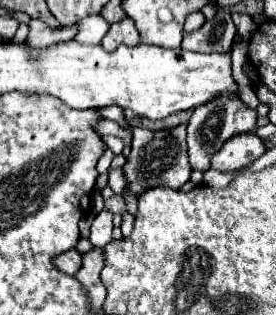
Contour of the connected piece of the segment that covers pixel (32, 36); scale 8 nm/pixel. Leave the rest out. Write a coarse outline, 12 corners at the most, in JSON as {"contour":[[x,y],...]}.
{"contour":[[40,19],[28,23],[28,43],[48,47],[70,41],[76,27],[48,29]]}

